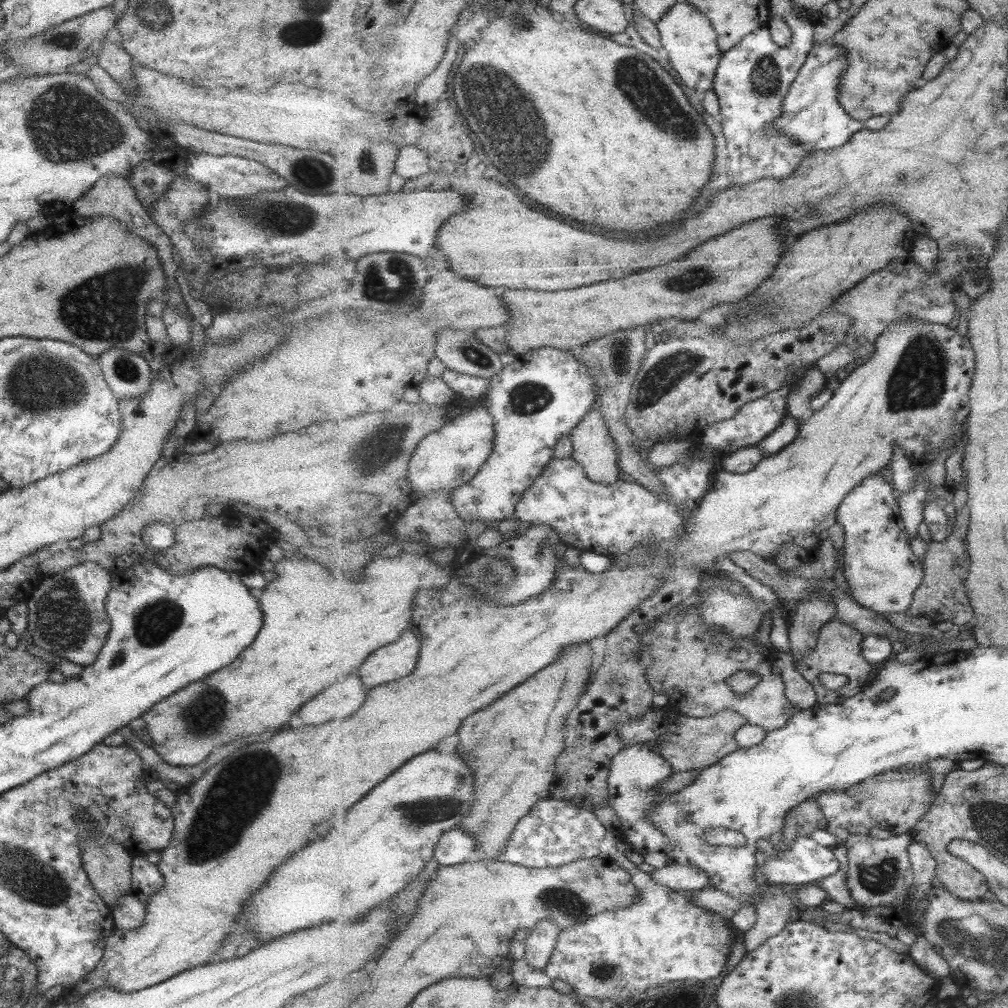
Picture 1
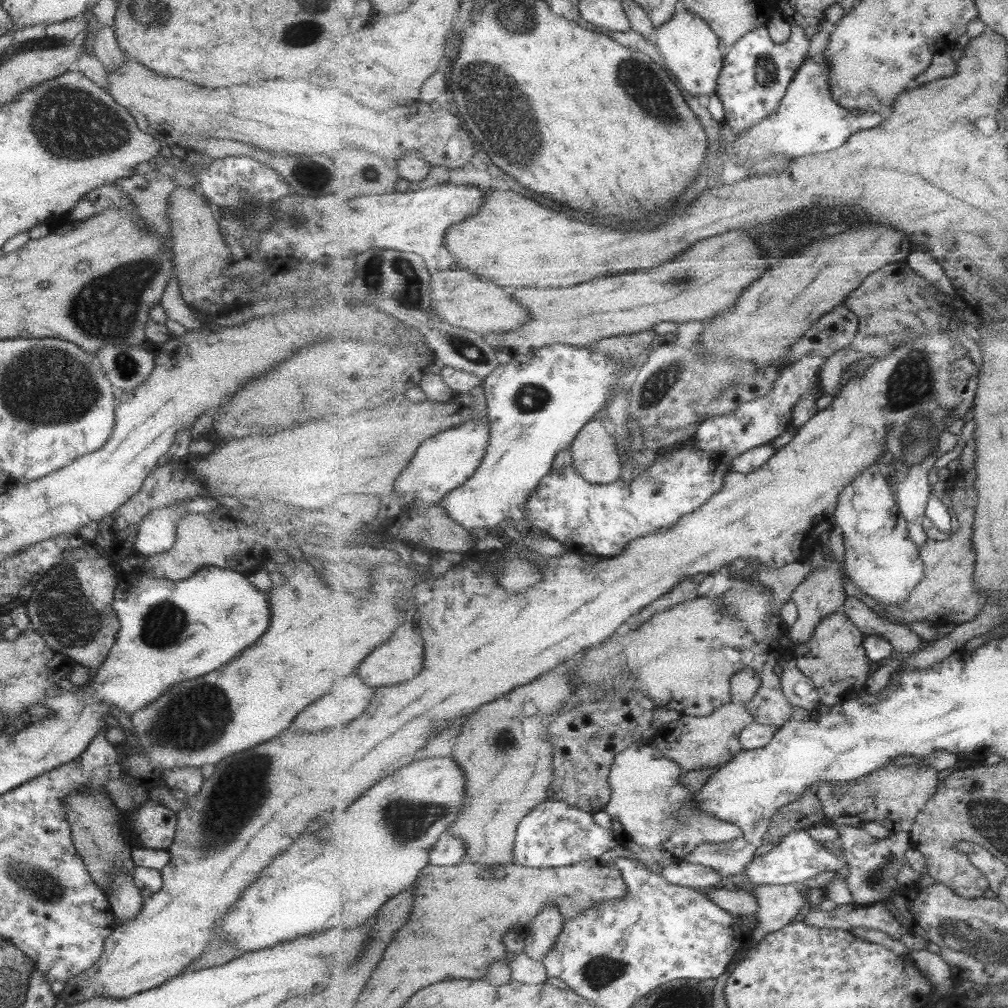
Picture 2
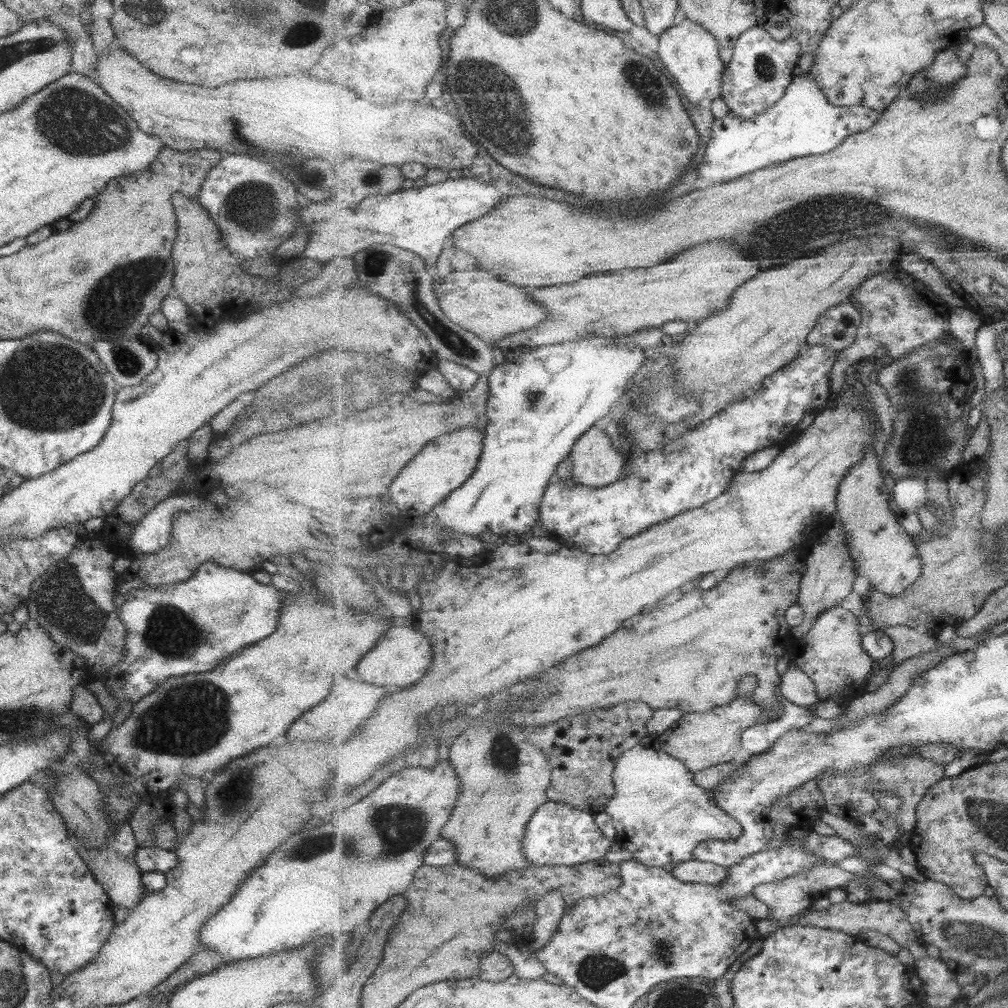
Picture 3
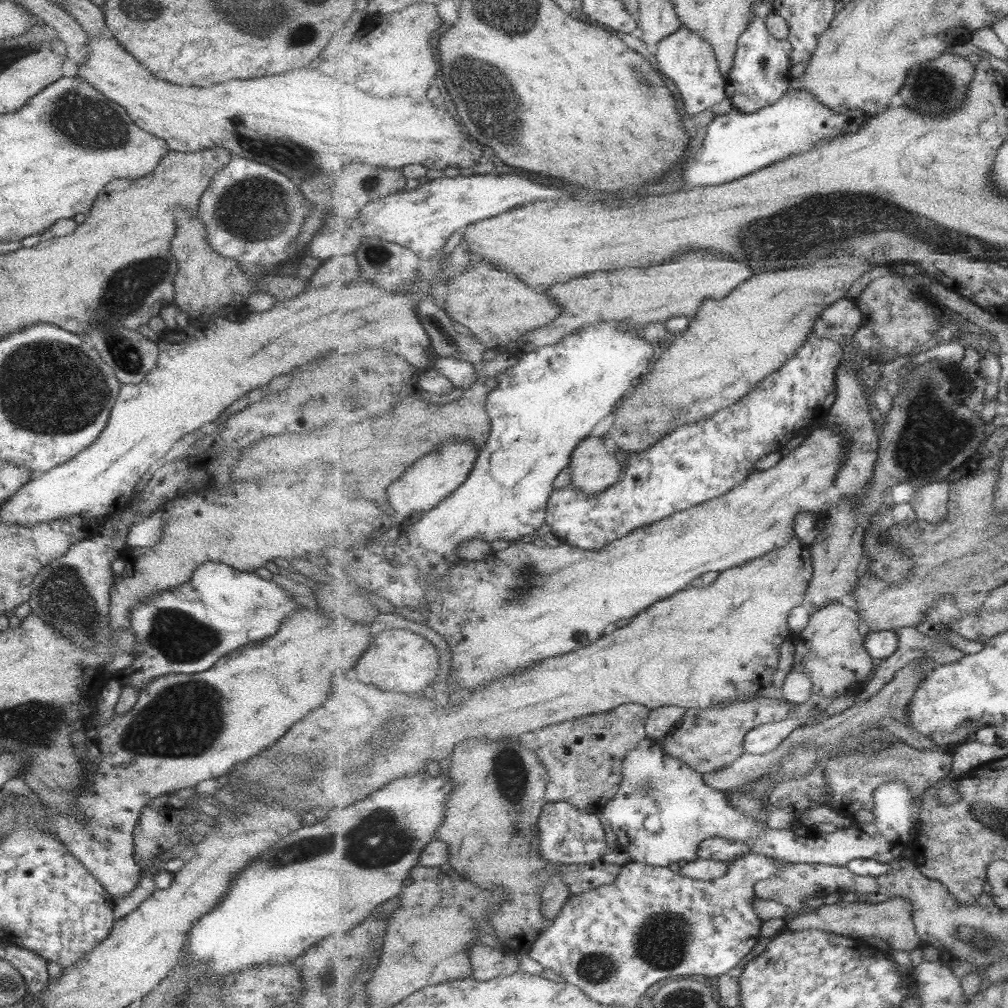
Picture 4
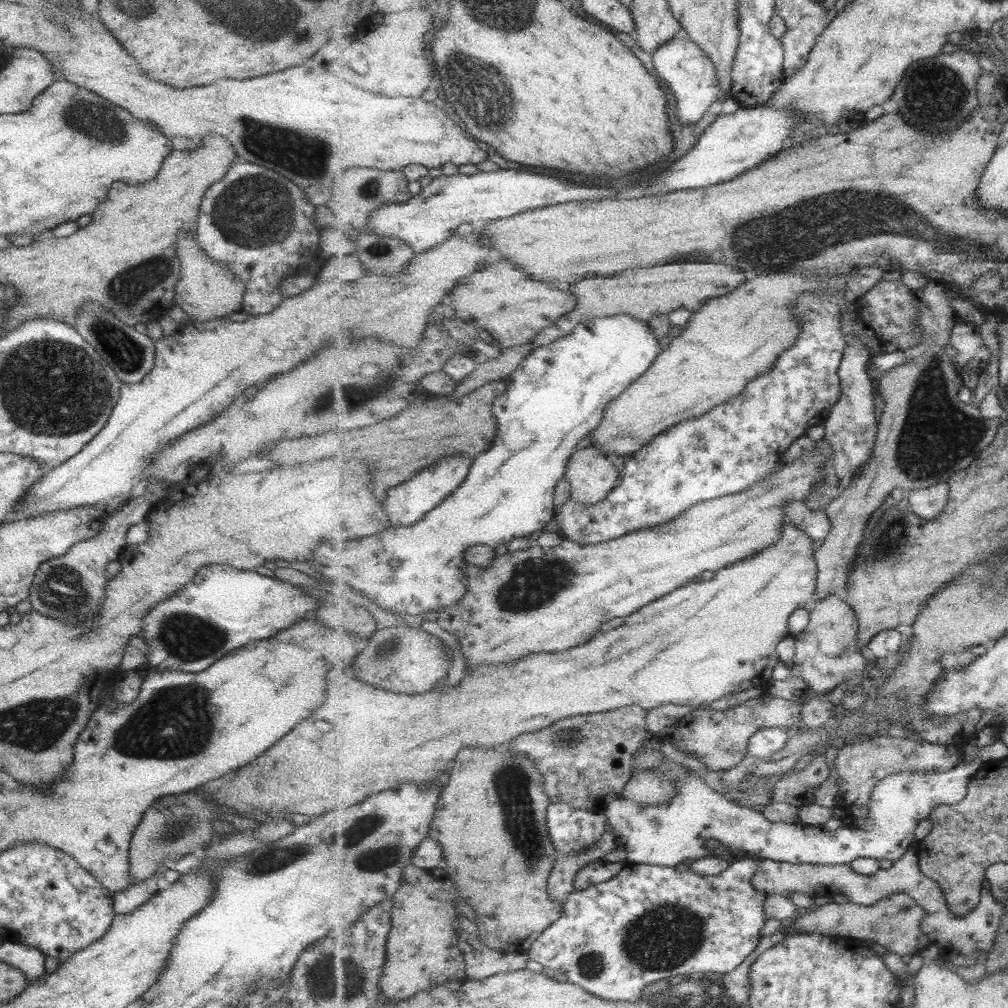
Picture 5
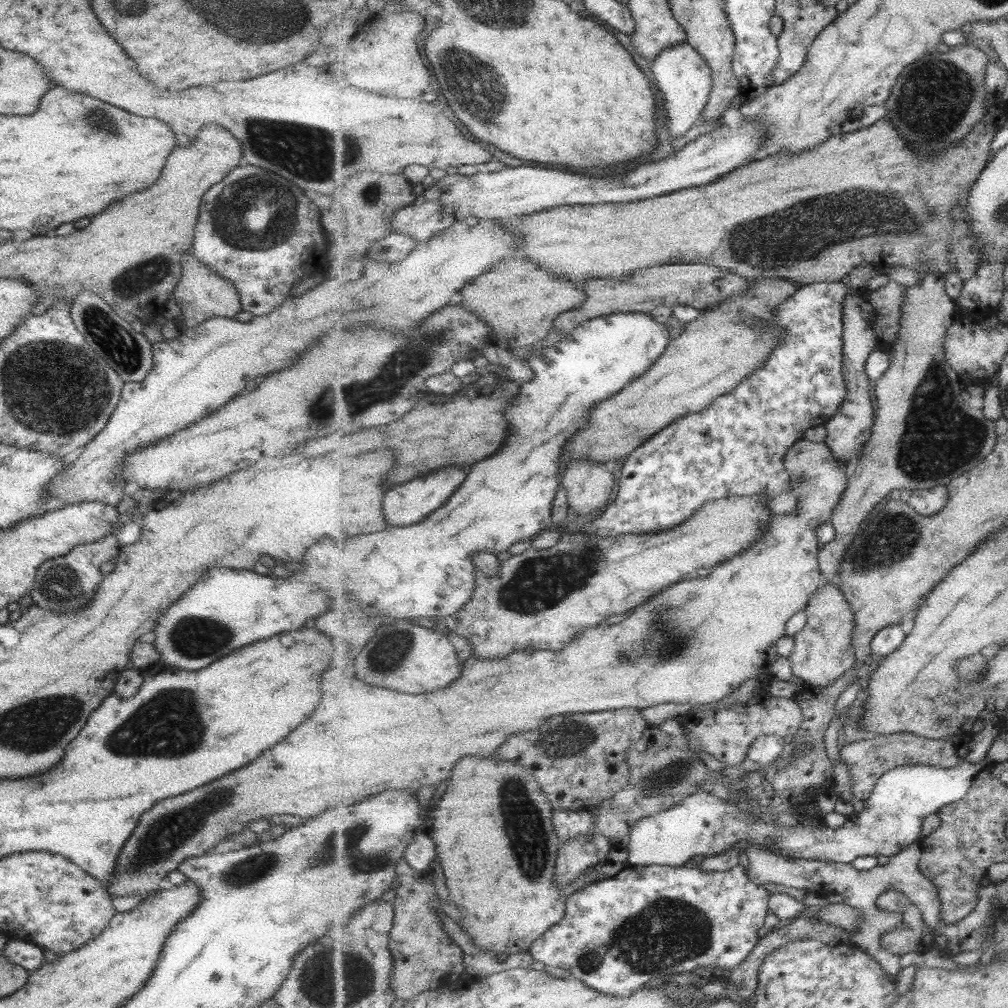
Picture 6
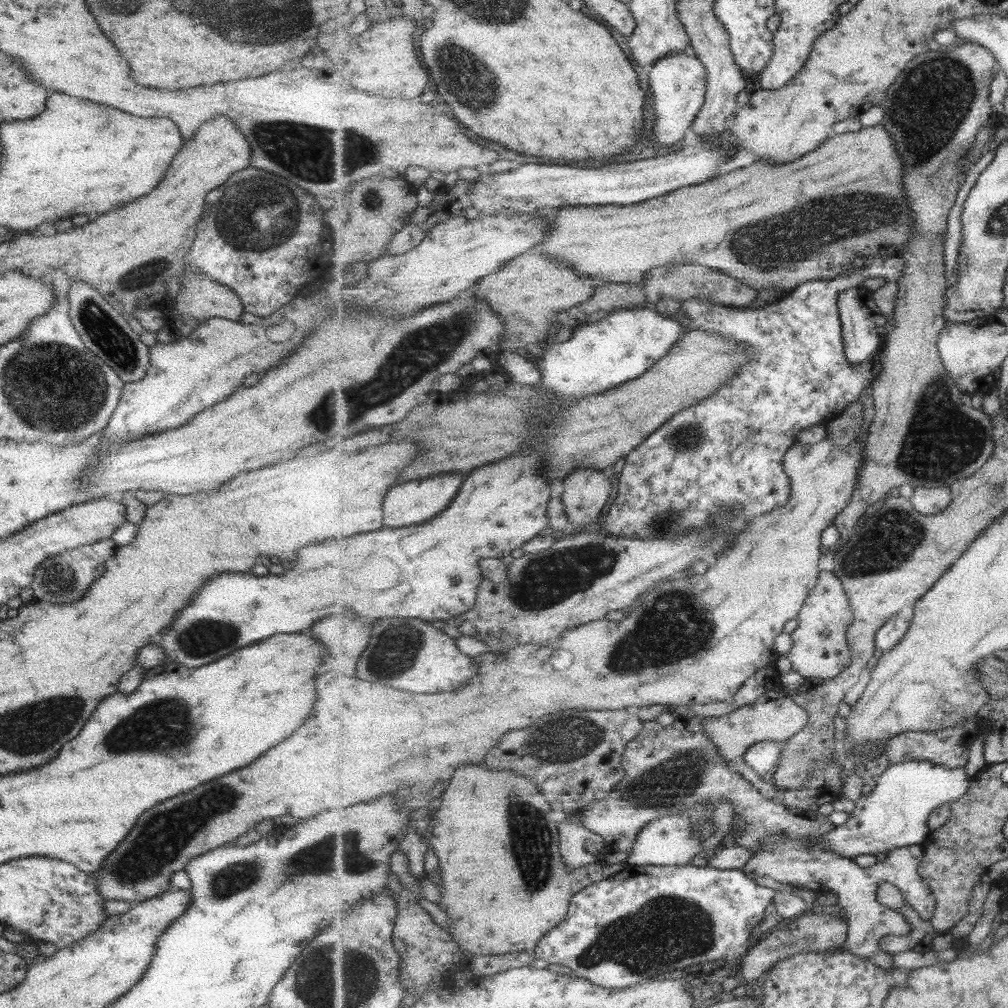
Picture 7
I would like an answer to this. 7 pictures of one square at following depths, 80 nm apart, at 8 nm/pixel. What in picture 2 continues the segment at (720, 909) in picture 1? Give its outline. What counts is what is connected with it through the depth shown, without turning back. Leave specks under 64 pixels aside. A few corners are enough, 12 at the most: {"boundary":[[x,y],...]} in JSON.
{"boundary":[[705,889],[711,901],[733,915],[755,915],[751,890]]}

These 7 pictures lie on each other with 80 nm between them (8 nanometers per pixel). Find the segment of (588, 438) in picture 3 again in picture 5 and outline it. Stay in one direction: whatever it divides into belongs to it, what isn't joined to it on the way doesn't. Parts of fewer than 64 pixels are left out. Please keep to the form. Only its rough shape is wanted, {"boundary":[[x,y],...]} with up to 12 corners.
{"boundary":[[581,445],[565,477],[572,498],[597,504],[619,472],[595,445]]}

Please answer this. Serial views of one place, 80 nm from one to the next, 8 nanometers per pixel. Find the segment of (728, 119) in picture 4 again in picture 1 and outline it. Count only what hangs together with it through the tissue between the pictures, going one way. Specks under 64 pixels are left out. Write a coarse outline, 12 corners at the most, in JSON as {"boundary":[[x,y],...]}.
{"boundary":[[836,37],[817,43],[770,124],[807,150],[843,147],[890,115],[840,103],[848,68]]}

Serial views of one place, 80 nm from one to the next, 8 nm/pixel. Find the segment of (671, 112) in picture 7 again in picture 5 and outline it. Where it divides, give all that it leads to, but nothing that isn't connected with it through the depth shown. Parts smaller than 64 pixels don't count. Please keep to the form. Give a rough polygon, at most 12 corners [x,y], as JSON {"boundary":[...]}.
{"boundary":[[685,32],[653,54],[695,124],[722,100],[716,64]]}

